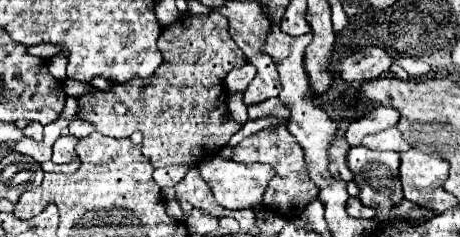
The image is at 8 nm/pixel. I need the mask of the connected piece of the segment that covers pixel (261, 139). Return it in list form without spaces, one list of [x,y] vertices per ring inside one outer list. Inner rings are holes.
[[[267,127],[261,133],[255,133],[247,139],[243,139],[235,151],[233,151],[233,161],[241,163],[269,163],[275,169],[275,177],[271,179],[271,189],[265,189],[263,205],[265,209],[273,213],[283,213],[279,217],[287,219],[297,219],[299,213],[309,205],[313,197],[317,197],[319,189],[313,185],[309,171],[305,169],[305,159],[303,159],[303,149],[297,145],[297,139],[287,131],[287,127]]]

